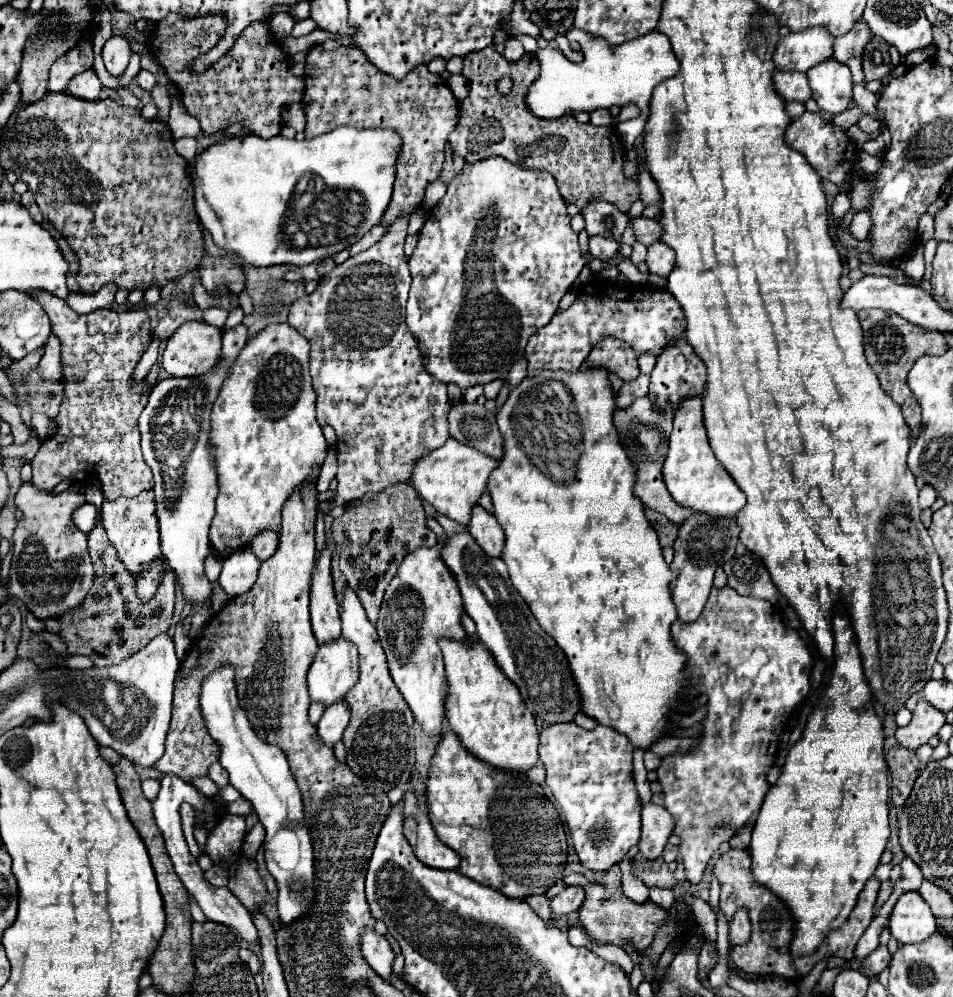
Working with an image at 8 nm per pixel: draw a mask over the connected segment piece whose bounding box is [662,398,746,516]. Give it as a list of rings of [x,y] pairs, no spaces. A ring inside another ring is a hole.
[[[688,398],[680,402],[674,414],[674,430],[670,436],[670,450],[662,474],[672,498],[680,506],[692,508],[694,512],[704,512],[710,516],[736,516],[736,512],[746,504],[744,492],[722,468],[708,444],[700,398]]]

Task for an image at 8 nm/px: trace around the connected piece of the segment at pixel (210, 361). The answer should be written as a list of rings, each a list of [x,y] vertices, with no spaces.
[[[184,322],[170,338],[162,356],[162,368],[176,378],[202,376],[222,358],[222,330],[204,322]]]

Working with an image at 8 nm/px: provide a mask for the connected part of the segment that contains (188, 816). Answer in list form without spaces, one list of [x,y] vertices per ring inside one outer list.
[[[183,803],[180,806],[179,811],[181,815],[181,824],[184,837],[194,859],[198,859],[198,857],[201,855],[201,852],[193,834],[195,812],[193,812],[193,807],[188,803]]]

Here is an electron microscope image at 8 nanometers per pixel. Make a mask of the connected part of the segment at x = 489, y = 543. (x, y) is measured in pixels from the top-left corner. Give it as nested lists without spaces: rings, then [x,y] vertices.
[[[474,506],[468,532],[474,536],[474,540],[482,546],[482,550],[488,556],[500,558],[504,548],[504,532],[498,526],[498,520],[492,514],[488,514],[482,506]]]

